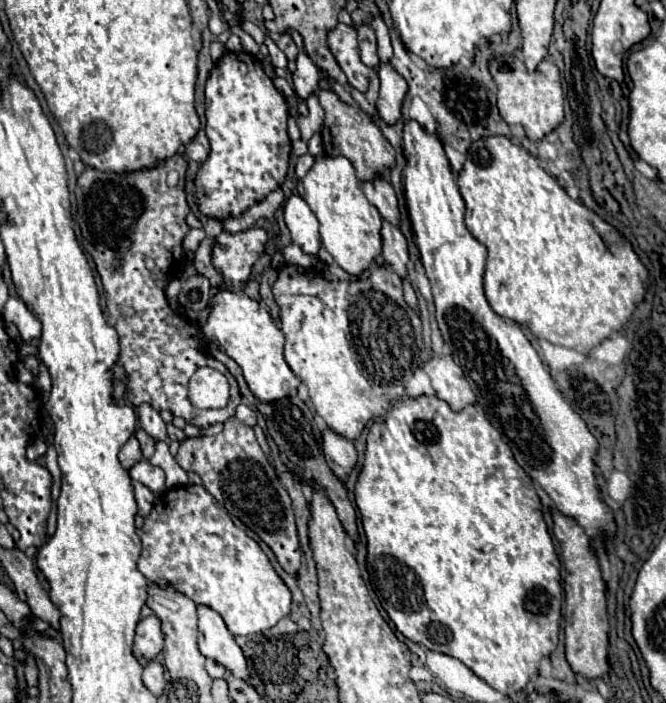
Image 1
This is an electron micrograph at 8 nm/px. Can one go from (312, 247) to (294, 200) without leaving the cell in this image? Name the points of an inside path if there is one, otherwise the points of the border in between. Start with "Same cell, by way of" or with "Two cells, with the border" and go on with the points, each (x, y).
Same cell, by way of (314, 242), (293, 220)

